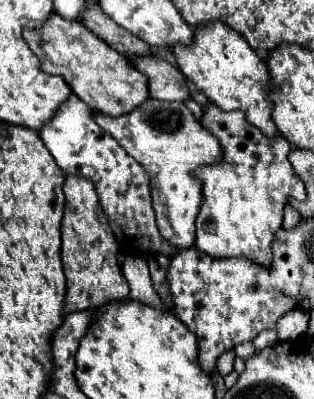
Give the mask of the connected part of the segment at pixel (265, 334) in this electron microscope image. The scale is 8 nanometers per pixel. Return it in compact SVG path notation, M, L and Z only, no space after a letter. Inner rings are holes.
M267 329L267 331L261 331L255 339L253 339L253 345L255 349L263 349L263 347L271 347L277 343L277 335L273 329Z

